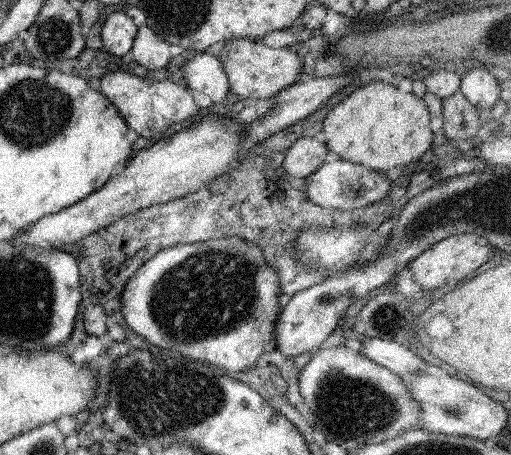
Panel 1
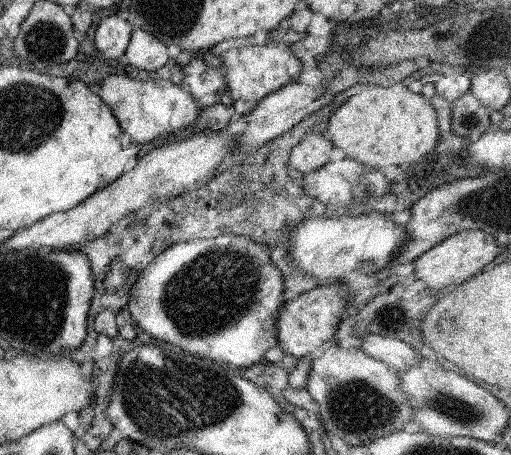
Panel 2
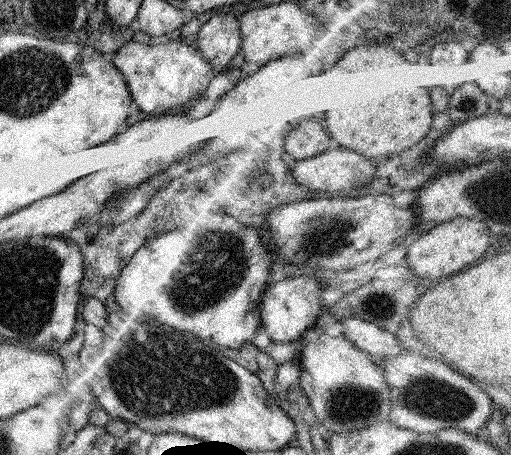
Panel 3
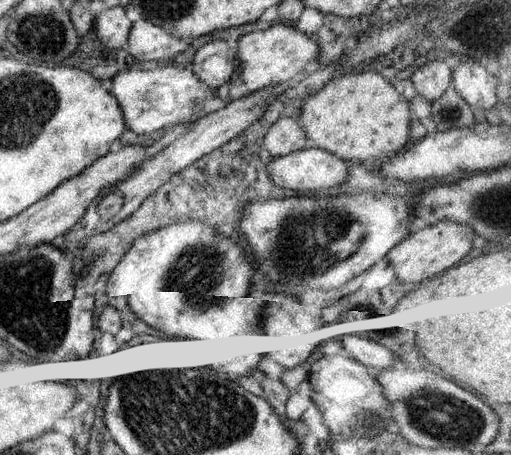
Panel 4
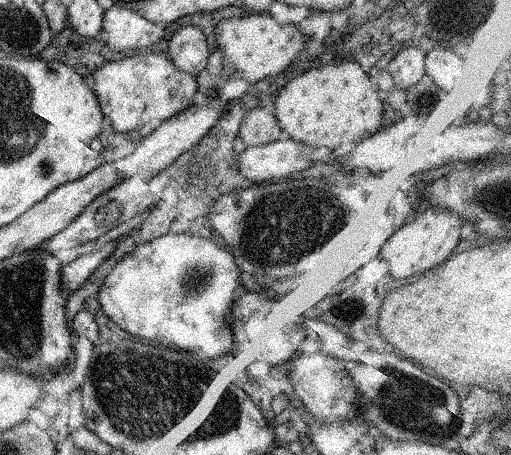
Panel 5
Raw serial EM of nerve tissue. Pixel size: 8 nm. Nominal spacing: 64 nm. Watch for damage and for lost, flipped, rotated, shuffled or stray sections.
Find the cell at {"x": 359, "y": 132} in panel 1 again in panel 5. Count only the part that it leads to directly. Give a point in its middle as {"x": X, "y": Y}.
{"x": 331, "y": 106}

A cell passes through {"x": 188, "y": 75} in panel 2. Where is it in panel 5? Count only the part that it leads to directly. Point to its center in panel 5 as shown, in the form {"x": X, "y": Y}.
{"x": 189, "y": 50}

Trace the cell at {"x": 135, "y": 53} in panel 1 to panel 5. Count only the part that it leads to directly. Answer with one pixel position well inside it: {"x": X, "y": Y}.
{"x": 121, "y": 29}

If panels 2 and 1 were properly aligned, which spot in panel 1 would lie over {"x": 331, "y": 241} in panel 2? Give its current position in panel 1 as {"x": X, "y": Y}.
{"x": 322, "y": 243}

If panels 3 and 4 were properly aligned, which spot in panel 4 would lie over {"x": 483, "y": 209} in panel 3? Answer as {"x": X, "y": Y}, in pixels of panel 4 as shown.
{"x": 467, "y": 216}

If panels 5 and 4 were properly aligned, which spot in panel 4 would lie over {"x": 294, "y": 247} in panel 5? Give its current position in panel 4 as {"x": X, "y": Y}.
{"x": 319, "y": 263}

